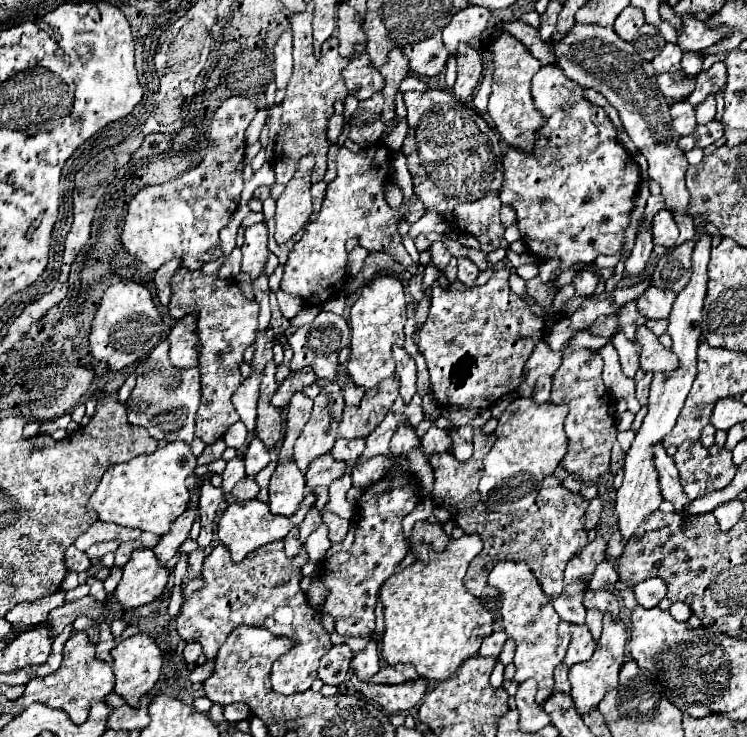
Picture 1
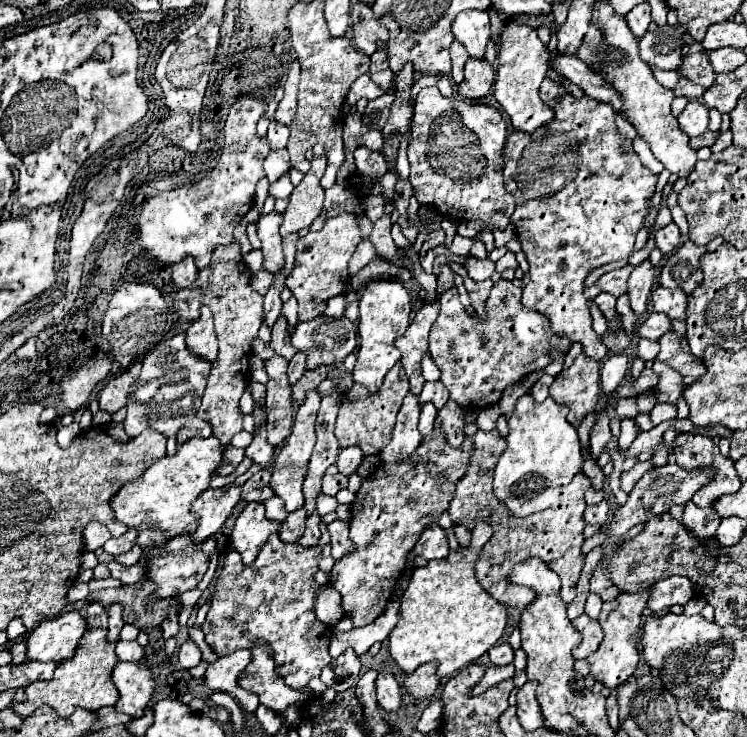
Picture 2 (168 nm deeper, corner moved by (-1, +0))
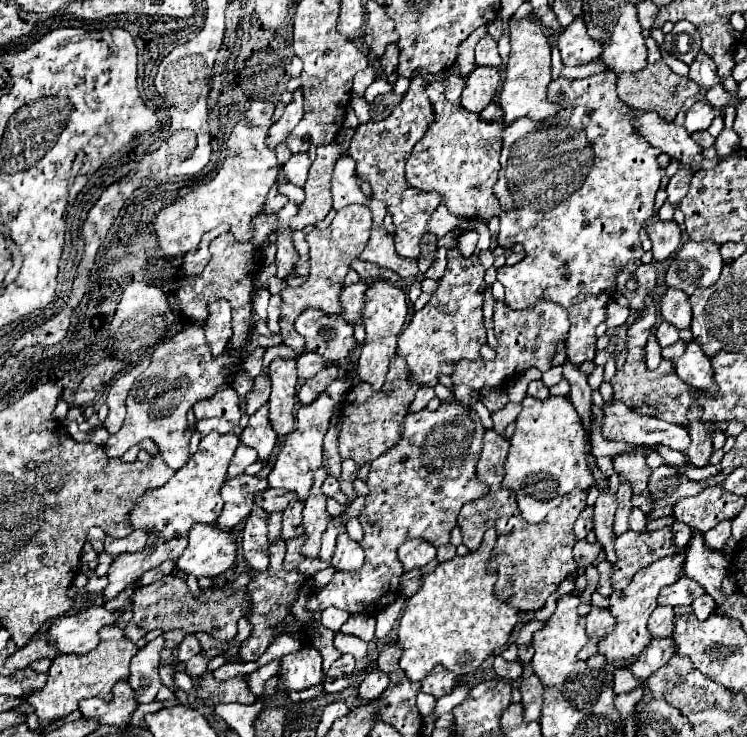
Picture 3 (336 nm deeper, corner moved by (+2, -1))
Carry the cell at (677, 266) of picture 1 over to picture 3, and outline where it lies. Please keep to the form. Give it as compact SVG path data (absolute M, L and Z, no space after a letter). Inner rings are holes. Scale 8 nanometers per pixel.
M687 241L675 253L665 283L669 287L677 287L687 295L693 295L699 287L711 287L723 269L723 259L719 253L719 245L715 241Z

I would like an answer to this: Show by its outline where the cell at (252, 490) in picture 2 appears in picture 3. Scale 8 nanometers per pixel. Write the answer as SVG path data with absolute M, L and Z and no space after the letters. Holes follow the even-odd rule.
M267 489L255 497L255 505L265 509L267 513L273 513L284 511L291 499L295 499L295 497L284 489Z

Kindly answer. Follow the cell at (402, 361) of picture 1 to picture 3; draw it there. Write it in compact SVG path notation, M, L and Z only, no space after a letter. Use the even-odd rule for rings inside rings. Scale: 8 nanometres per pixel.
M449 249L447 253L447 269L445 275L439 279L439 287L437 291L431 295L429 303L417 311L411 319L411 323L401 331L399 335L399 343L397 343L397 353L401 357L405 357L413 379L419 385L437 385L441 375L451 375L451 371L455 369L455 363L459 359L469 359L469 361L481 361L483 357L479 355L479 349L487 343L487 333L483 327L483 293L487 289L485 283L485 267L479 263L477 255L471 257L463 257L459 249Z

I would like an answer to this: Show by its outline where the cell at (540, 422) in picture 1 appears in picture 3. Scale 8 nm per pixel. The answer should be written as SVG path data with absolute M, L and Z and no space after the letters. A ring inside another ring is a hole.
M551 395L545 401L525 397L523 411L515 423L515 433L509 437L511 449L505 465L503 487L517 495L521 515L529 523L541 523L575 487L589 489L595 485L587 461L591 455L591 443L573 403L565 397Z

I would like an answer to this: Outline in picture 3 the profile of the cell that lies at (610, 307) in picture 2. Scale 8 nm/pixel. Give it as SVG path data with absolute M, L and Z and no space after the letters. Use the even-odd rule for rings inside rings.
M611 303L611 305L609 305L609 315L607 315L605 325L607 325L607 327L623 325L623 323L627 321L629 313L631 313L631 309L629 309L629 307L621 307L619 303Z

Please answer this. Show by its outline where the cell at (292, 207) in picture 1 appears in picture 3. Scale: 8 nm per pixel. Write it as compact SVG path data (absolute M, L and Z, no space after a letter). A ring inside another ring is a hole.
M337 143L317 147L317 157L309 169L309 177L305 183L307 199L299 205L299 213L291 219L293 231L305 229L307 225L315 225L317 221L325 219L325 215L331 211L331 179L339 157L341 147Z

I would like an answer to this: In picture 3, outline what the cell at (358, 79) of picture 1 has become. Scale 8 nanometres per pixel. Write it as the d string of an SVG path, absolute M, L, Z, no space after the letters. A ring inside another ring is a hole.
M391 43L391 45L387 45L385 55L381 57L381 65L387 67L387 79L391 85L397 81L397 73L395 73L397 63L399 63L399 47L395 43Z

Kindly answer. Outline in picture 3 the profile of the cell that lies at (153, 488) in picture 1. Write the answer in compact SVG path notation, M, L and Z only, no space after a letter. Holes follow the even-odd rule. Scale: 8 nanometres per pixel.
M211 431L207 437L201 439L199 451L191 455L185 467L181 467L163 487L147 491L143 495L143 501L135 505L131 511L131 525L135 529L145 529L149 533L147 549L141 553L121 553L117 555L115 563L111 565L107 577L109 585L105 587L103 595L105 601L111 601L117 597L127 585L131 585L135 579L139 579L145 571L159 567L167 559L179 559L187 547L189 531L195 523L215 523L219 517L219 511L223 509L223 499L219 495L223 483L227 481L227 467L229 461L239 445L239 437L231 431L227 435L221 435L217 431Z

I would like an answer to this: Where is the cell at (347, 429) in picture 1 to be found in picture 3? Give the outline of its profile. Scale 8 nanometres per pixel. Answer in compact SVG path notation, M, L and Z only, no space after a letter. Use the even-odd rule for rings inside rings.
M395 355L389 363L387 381L383 389L371 391L367 383L357 383L345 397L345 421L339 435L339 453L343 459L353 459L359 467L375 461L383 451L389 451L399 443L399 435L403 435L403 419L409 413L411 399L415 399L417 383L411 379L411 371L401 355Z

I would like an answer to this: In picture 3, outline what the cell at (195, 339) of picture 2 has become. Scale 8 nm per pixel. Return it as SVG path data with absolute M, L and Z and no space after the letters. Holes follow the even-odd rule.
M215 301L209 305L209 311L211 313L203 329L211 345L211 353L221 355L225 351L227 339L231 339L231 307L227 301Z

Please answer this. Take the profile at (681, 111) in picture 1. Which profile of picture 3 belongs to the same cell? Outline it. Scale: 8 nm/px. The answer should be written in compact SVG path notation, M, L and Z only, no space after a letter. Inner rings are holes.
M699 99L689 111L687 111L687 117L685 117L685 129L689 133L695 133L695 131L705 131L713 119L717 117L717 111L705 101L705 99Z

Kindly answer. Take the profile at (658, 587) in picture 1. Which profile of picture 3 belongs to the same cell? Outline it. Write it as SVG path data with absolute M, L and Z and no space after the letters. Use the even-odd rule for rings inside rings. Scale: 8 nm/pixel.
M683 575L677 583L665 587L659 595L659 605L669 605L669 607L675 607L675 605L691 605L697 597L701 597L705 591L703 587L689 579L687 575Z

